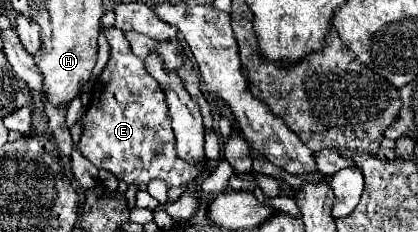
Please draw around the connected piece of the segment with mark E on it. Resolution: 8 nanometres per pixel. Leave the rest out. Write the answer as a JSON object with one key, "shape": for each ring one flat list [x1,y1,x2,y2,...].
{"shape":[[109,27,105,36,111,48,111,59,93,87,93,101,81,121,83,133,79,151,97,169,113,173,127,185,149,183,151,179,161,179,169,187,189,185,205,172,207,162,190,165,179,159,161,87,145,71,143,61,133,55,123,31]]}

